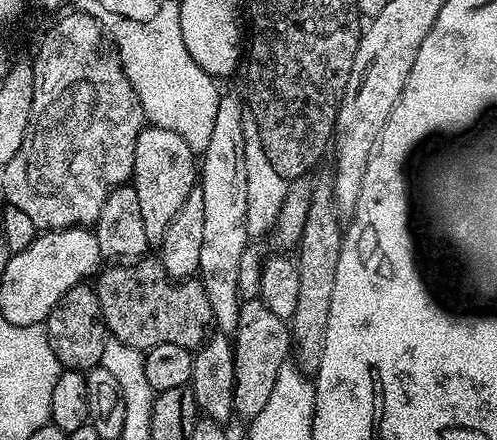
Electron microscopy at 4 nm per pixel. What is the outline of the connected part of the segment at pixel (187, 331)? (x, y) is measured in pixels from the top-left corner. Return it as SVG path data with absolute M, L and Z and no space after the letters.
M138 257L136 260L130 261L133 262L130 266L107 267L108 265L106 265L96 275L98 278L97 282L95 281L95 289L106 331L112 337L131 344L131 348L142 352L155 348L155 344L179 344L190 348L200 346L214 325L211 300L207 300L207 292L203 288L203 284L196 277L176 282L169 277L168 272L161 267L161 263L156 257L149 257Z

